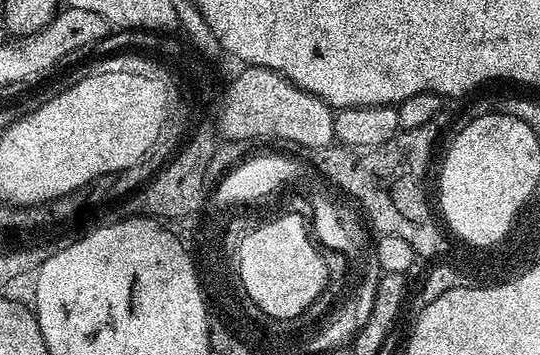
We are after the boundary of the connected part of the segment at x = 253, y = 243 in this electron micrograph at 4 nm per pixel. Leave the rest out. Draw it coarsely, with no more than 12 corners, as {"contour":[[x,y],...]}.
{"contour":[[295,213],[247,231],[240,277],[267,316],[291,321],[329,285]]}

